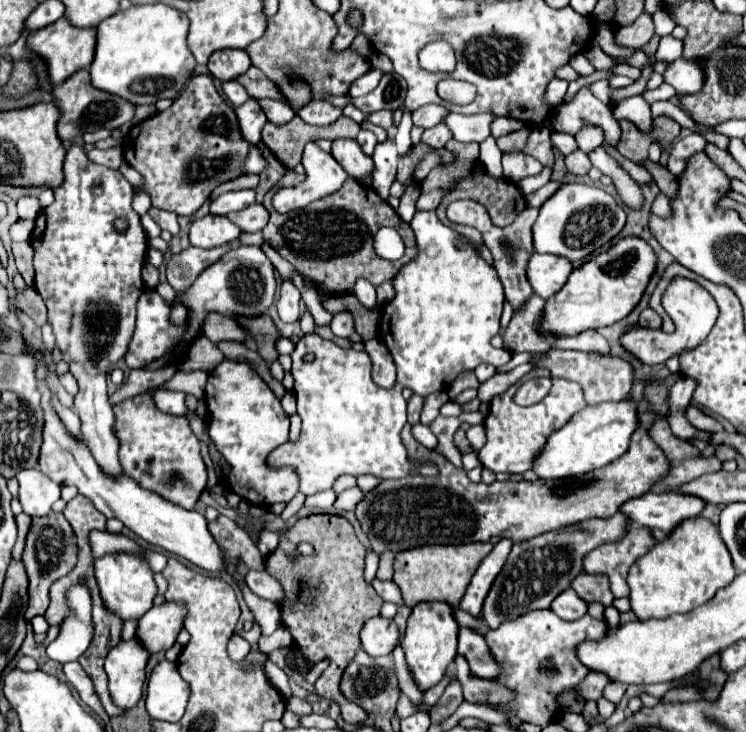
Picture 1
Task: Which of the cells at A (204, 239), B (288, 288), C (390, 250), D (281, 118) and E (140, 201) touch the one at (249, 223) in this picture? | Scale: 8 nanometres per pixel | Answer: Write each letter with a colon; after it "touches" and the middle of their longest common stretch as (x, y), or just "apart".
A: touches (234, 223)
B: apart
C: apart
D: apart
E: apart

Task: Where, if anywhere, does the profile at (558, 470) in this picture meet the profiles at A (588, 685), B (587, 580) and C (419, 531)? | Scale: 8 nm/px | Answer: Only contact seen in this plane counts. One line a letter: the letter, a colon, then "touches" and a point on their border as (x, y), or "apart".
A: apart
B: apart
C: touches (594, 469)

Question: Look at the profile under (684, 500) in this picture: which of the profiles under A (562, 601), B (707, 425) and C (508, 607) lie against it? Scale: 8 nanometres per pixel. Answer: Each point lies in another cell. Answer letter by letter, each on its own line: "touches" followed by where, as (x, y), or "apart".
A: apart
B: apart
C: touches (625, 515)

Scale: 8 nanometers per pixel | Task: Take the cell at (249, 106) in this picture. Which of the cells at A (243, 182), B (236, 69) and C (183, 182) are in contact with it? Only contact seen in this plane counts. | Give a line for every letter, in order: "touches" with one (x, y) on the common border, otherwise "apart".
A: apart
B: apart
C: touches (241, 129)

